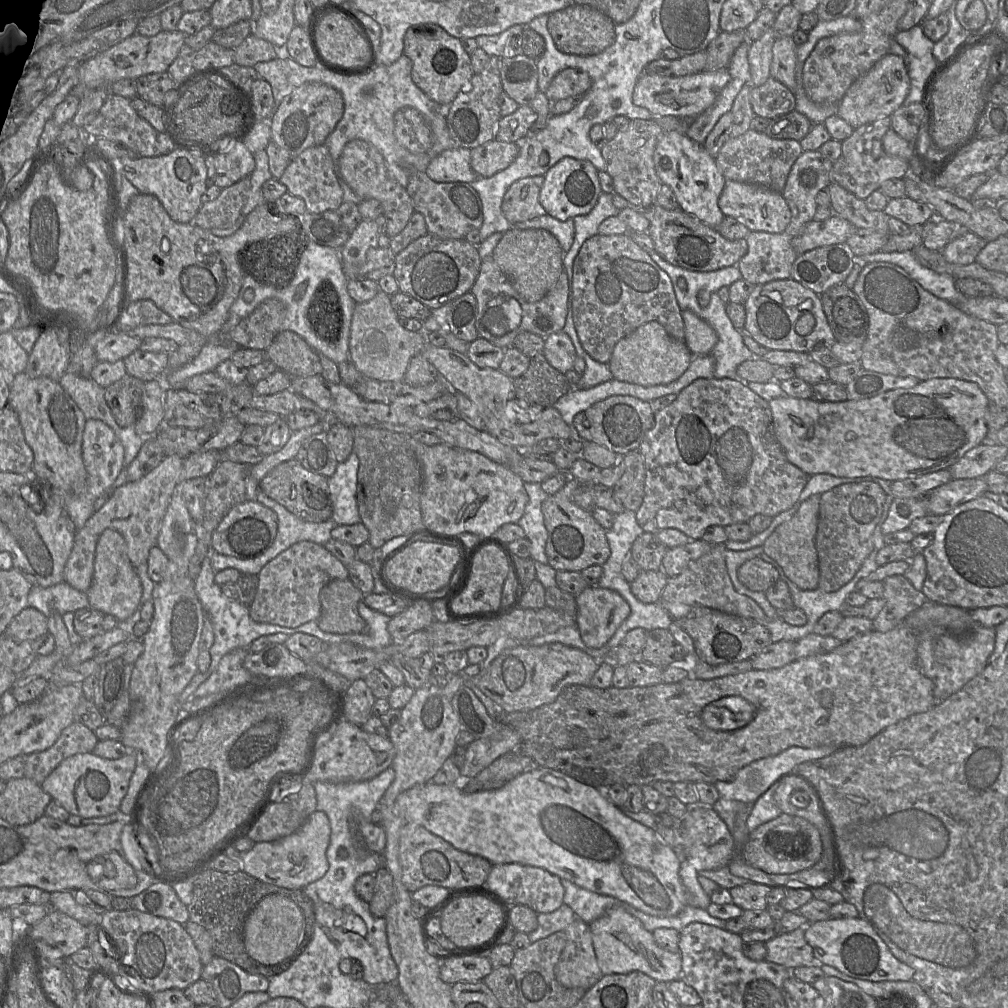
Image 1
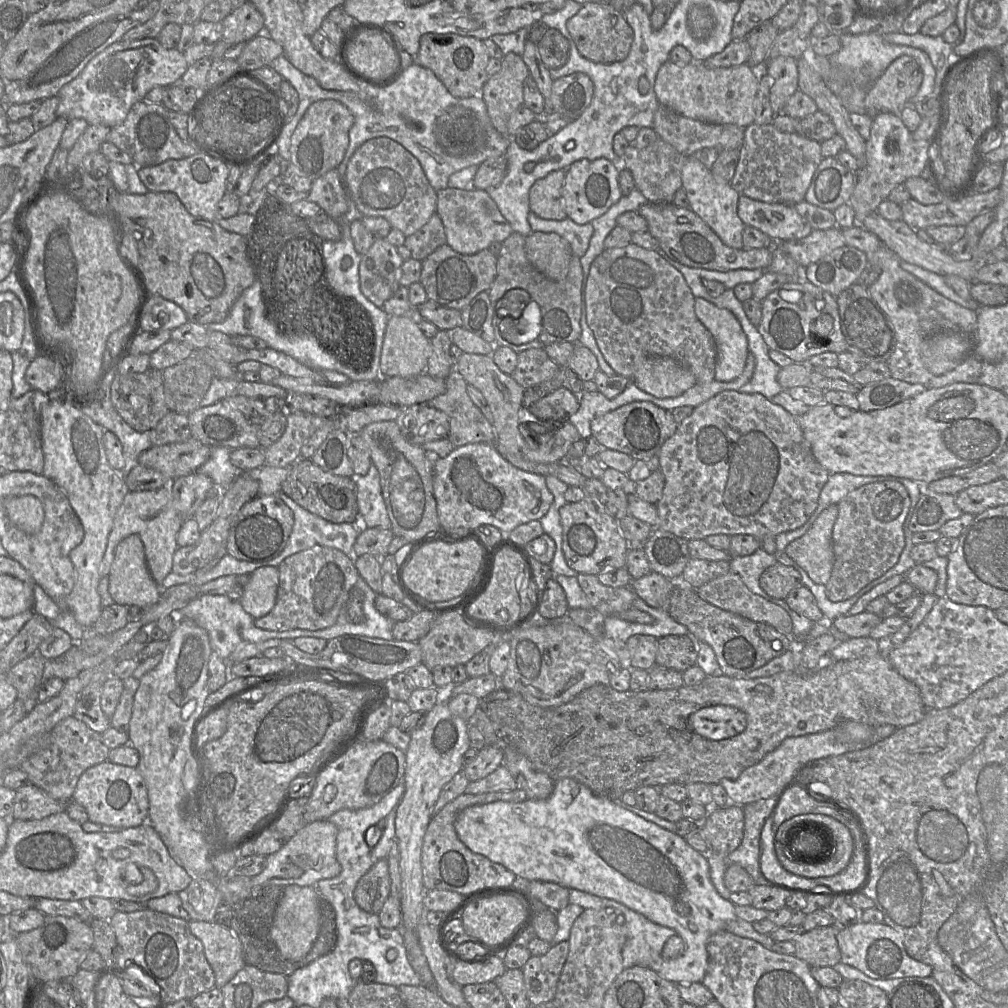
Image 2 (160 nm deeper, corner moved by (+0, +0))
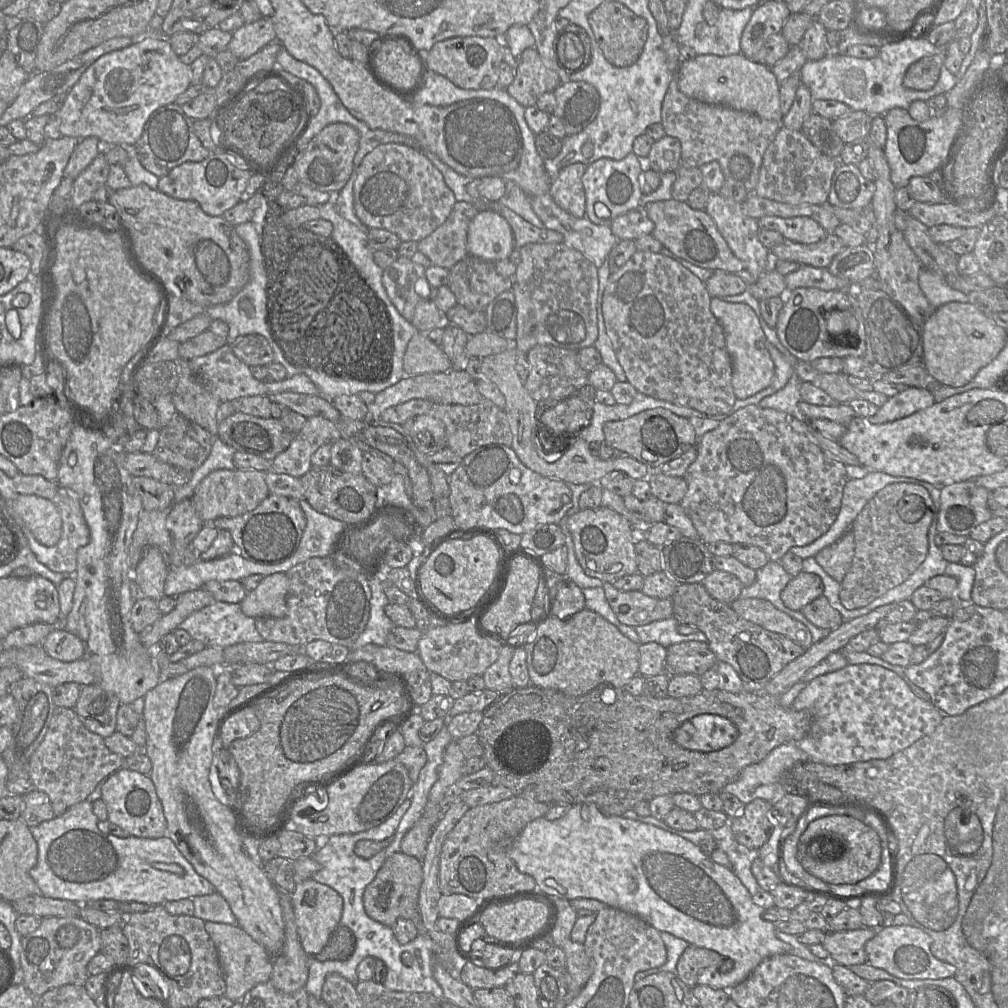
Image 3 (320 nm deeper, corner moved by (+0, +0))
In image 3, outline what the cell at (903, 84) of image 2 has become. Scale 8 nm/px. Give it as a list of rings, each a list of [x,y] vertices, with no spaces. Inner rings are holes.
[[[943,56],[923,57],[909,66],[903,85],[912,90],[930,90],[938,81],[943,66]]]

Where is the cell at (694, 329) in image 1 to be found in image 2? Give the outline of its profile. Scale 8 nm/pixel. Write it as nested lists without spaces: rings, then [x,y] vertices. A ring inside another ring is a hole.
[[[696,298],[694,308],[697,318],[715,340],[715,380],[728,382],[736,379],[744,371],[749,355],[747,336],[741,324],[731,311],[702,298]]]

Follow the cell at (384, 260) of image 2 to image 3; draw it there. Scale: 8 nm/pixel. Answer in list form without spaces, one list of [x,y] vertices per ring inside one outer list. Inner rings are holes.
[[[399,256],[389,267],[383,269],[382,282],[386,293],[397,311],[409,322],[422,299],[414,289],[418,279],[425,278],[425,268],[410,259]]]

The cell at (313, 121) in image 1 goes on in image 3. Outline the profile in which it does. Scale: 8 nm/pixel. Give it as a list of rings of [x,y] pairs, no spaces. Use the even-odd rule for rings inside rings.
[[[344,123],[326,126],[308,145],[299,152],[293,163],[300,182],[323,192],[340,192],[351,177],[354,157],[359,147],[359,133]]]

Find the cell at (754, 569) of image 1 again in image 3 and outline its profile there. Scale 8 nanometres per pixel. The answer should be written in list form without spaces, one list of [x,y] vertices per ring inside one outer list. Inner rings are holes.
[[[800,572],[793,576],[781,592],[786,607],[801,611],[804,606],[823,595],[823,582],[814,573]]]

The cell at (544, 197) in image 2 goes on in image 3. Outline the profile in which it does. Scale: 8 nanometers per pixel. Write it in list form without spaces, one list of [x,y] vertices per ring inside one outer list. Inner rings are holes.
[[[575,163],[561,169],[549,188],[555,203],[577,218],[585,217],[586,197],[582,176],[587,166]]]

